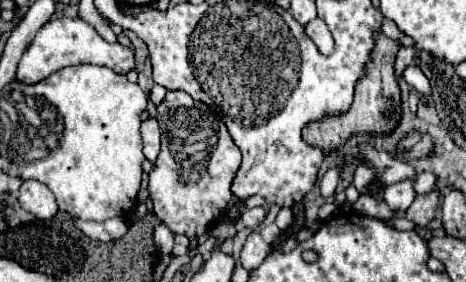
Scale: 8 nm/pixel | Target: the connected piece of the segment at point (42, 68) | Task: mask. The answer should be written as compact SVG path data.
M54 18L48 20L34 36L30 42L28 50L24 50L16 80L22 84L36 84L44 78L48 78L52 72L70 66L70 64L98 64L98 66L108 66L118 74L128 74L130 70L136 68L134 62L134 52L128 46L122 44L110 44L106 42L88 22L82 18Z

